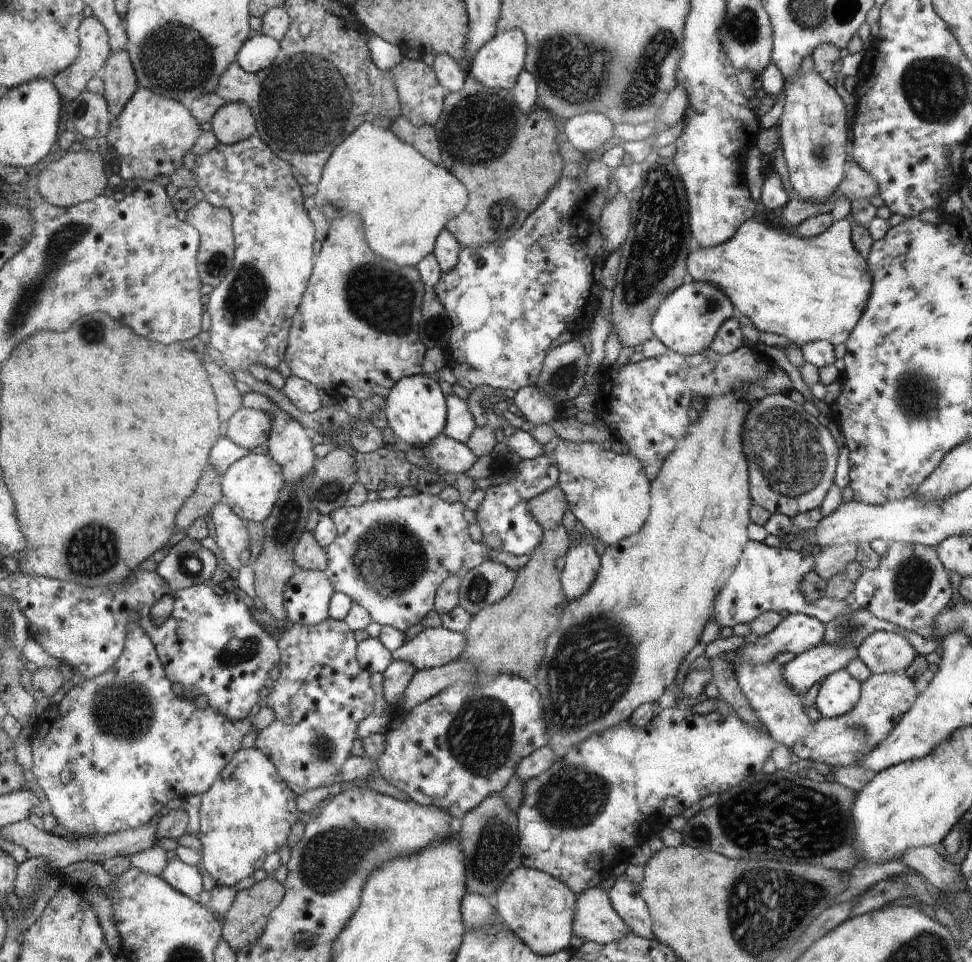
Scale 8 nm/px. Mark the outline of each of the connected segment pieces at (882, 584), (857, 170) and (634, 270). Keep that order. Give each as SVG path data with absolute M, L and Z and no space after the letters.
M889 543L886 554L879 556L878 568L864 569L856 582L849 605L853 610L866 608L882 620L910 632L920 634L922 638L933 636L934 622L950 604L952 584L942 568L935 547L923 544Z
M850 163L848 166L848 178L840 183L836 191L836 200L840 196L847 196L848 200L868 199L871 196L880 194L876 178L868 174L860 164Z
M653 147L645 161L640 163L642 182L630 198L630 232L620 250L617 283L607 312L622 347L643 345L654 338L651 322L658 306L688 279L688 252L692 251L694 240L688 224L688 190L675 160L661 157L656 151L657 148Z

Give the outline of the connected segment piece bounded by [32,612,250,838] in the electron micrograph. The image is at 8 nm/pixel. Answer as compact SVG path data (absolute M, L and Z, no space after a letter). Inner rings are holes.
M136 612L136 616L132 616L129 625L129 635L127 638L127 648L120 657L114 668L111 668L106 674L94 678L94 680L86 679L74 686L60 703L51 704L44 712L35 717L34 727L36 728L36 737L33 738L33 773L36 776L36 784L42 791L43 795L49 799L53 809L53 816L59 824L67 827L71 838L90 837L96 834L111 835L120 831L136 830L146 826L148 823L156 822L167 811L166 804L170 800L182 798L185 800L189 796L203 796L215 786L215 782L220 778L224 769L235 759L236 754L240 752L240 742L244 738L244 734L250 730L250 722L248 718L242 720L230 720L224 712L218 712L214 706L208 706L201 709L194 700L186 700L180 698L174 692L172 679L166 676L164 664L162 664L161 656L158 656L158 650L150 638L150 634L140 622L140 614ZM66 770L72 770L76 774L76 778L69 784L62 780L62 774Z

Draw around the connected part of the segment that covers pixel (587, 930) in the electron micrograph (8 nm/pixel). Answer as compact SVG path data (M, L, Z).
M601 886L579 894L575 904L575 933L584 942L610 944L628 936L628 924L614 910L608 891Z

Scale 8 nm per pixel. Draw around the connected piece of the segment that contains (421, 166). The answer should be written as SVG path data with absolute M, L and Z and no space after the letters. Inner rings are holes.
M363 122L332 152L322 171L314 197L318 208L330 222L350 212L363 218L367 243L376 256L400 266L415 267L422 258L434 251L435 240L452 219L467 208L467 186L442 165L428 160L414 146L400 140L390 129Z

